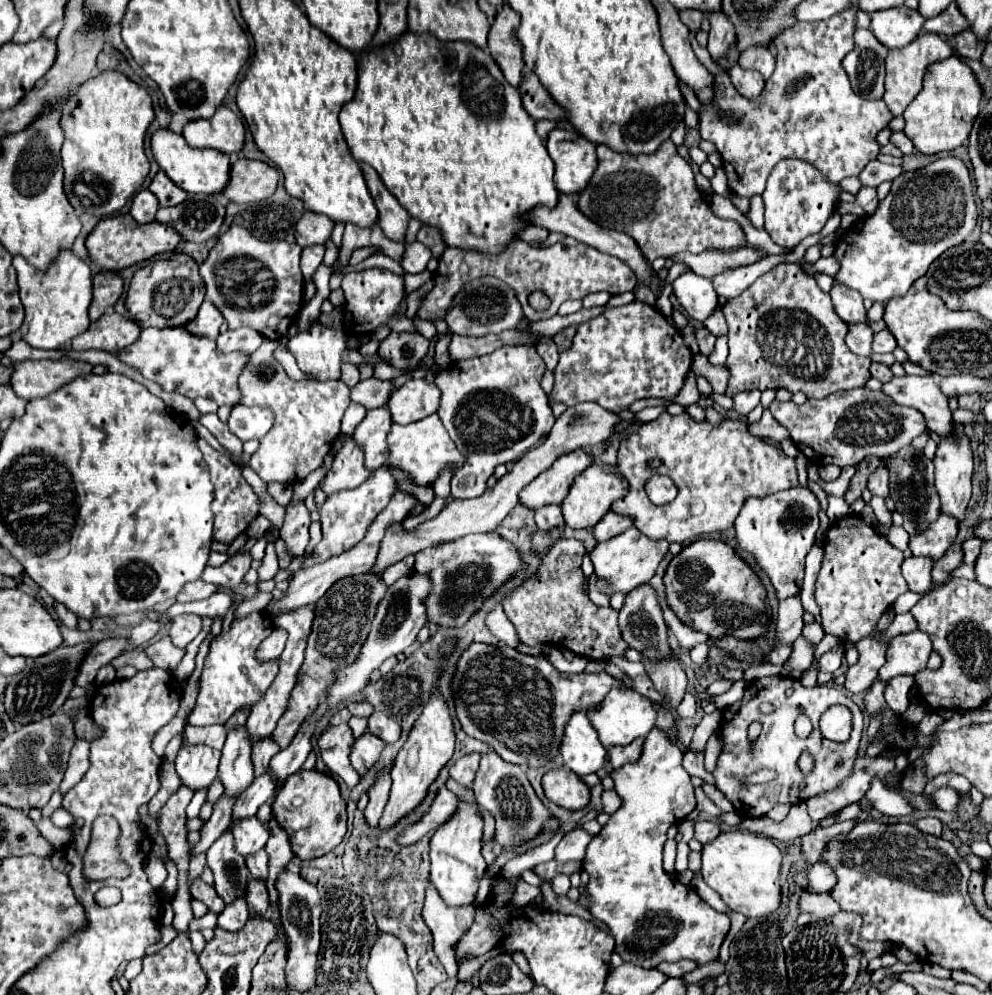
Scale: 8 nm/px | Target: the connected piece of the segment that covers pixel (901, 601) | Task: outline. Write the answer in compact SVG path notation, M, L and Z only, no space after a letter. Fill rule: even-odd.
M908 591L900 595L893 604L893 611L896 614L907 613L922 598L922 595Z

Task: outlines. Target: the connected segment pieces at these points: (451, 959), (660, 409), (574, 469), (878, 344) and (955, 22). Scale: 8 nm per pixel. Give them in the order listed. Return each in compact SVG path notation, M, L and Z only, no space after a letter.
M434 885L426 891L426 903L424 903L424 921L430 927L434 935L434 953L438 955L440 963L446 967L448 975L456 975L456 943L462 939L462 935L470 929L474 921L476 907L446 907L442 903L438 891Z
M658 405L658 407L646 407L646 409L642 409L640 413L636 413L636 419L638 419L638 421L642 421L642 423L648 423L648 421L658 419L662 413L666 413L666 405Z
M584 451L562 455L562 459L556 459L550 469L540 473L518 493L518 501L534 511L546 505L560 505L568 495L574 477L580 475L590 463L592 459Z
M888 329L874 335L874 353L892 353L896 347L896 339L890 335Z
M950 3L950 7L946 7L942 13L924 21L924 31L932 31L946 37L952 37L964 29L968 29L968 23L966 19L962 19L956 3Z

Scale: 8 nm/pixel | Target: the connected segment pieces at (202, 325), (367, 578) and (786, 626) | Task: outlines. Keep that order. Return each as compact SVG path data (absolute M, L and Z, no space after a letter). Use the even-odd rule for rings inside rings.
M204 301L196 319L192 319L190 323L186 323L186 329L194 335L210 335L212 339L218 337L218 329L222 325L224 317L222 313L218 311L218 307L212 303L212 301Z
M364 573L358 577L338 581L334 587L330 587L330 591L322 599L318 599L312 633L308 637L306 659L300 667L298 683L292 689L290 707L278 719L278 725L272 733L272 741L280 749L290 745L290 741L298 731L298 723L302 723L302 719L306 719L306 715L314 711L318 699L322 699L326 691L326 683L330 683L330 671L334 671L334 667L338 665L346 665L356 659L358 647L362 647L362 643L366 641L366 631L370 631L370 621L374 619L376 605L384 593L386 593L386 585L382 577Z
M796 595L794 599L786 599L780 603L778 609L778 619L776 619L776 629L774 629L774 647L780 645L792 645L802 631L802 605L800 605L800 597Z

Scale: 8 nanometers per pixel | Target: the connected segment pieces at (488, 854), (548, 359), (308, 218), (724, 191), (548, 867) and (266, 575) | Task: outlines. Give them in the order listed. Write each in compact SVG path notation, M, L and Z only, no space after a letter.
M494 841L482 847L482 855L484 855L484 859L486 859L486 863L488 863L488 865L492 865L492 861L496 859L496 855L500 855L502 851L506 851L506 847L502 847L502 845L494 843Z
M544 339L542 343L536 345L536 349L538 349L538 355L544 359L546 369L548 369L548 371L554 371L556 363L558 363L558 349L556 349L554 341L552 341L552 339Z
M306 211L296 225L296 243L300 247L324 245L330 239L332 227L334 223L330 223L330 219L326 219L324 215L314 215Z
M716 169L716 175L712 179L712 191L716 195L722 195L722 197L730 197L730 191L728 191L728 181L726 181L726 175L722 169Z
M555 859L534 867L534 873L538 873L542 879L552 879L558 871L564 871L564 873L572 875L576 869L572 869L572 867L568 867L568 865L560 865Z
M268 543L266 547L266 555L262 559L262 567L258 569L258 579L260 581L270 581L274 579L274 575L278 573L278 565L276 565L276 557L272 557L272 551L274 551L274 543Z

